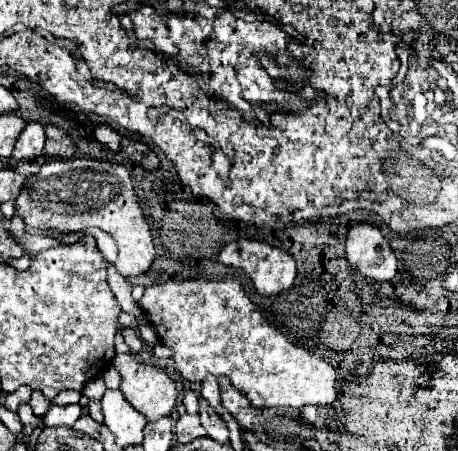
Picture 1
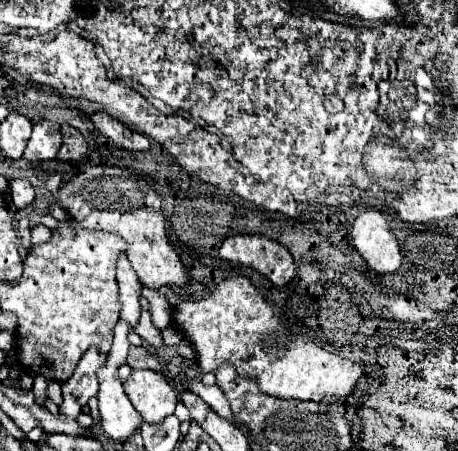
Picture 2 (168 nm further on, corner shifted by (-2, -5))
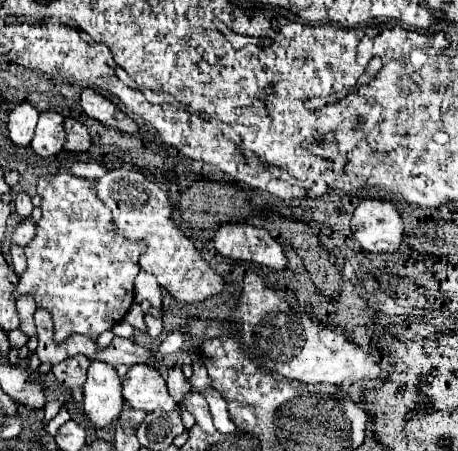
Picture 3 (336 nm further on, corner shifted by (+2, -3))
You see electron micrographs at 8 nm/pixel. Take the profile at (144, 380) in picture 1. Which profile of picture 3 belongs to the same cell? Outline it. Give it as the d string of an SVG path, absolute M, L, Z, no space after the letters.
M147 364L129 368L129 372L127 372L125 380L123 380L123 396L125 396L127 404L131 404L133 408L143 408L145 412L153 412L157 408L161 408L161 410L177 410L177 402L169 396L163 376L159 374L159 370L155 370L153 366L147 366Z

